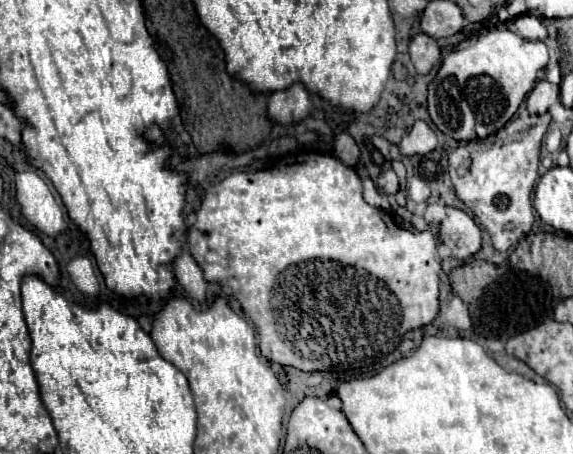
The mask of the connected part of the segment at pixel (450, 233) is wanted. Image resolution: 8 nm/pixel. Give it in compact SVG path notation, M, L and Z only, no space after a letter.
M447 207L447 219L439 225L441 241L451 249L453 259L467 259L481 249L481 229L461 209Z

